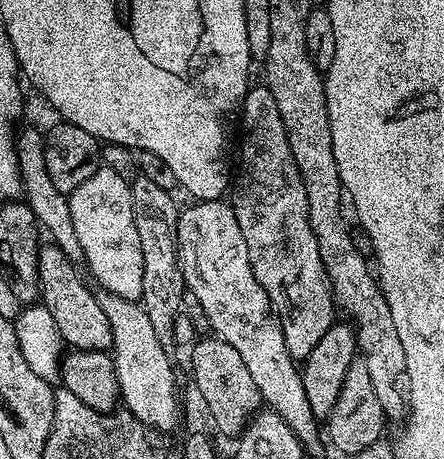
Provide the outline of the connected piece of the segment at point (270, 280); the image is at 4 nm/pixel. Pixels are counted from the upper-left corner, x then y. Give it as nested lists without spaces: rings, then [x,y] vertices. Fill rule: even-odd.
[[[250,86],[245,98],[241,100],[240,115],[241,131],[245,136],[241,139],[241,172],[238,175],[236,172],[235,182],[231,187],[231,195],[234,195],[231,206],[239,229],[243,229],[243,239],[247,241],[252,271],[272,301],[274,314],[283,329],[288,352],[294,359],[303,361],[335,322],[337,310],[332,287],[329,278],[326,277],[326,270],[323,269],[322,258],[319,257],[318,241],[311,233],[307,193],[303,189],[295,157],[291,157],[291,145],[287,141],[283,117],[279,117],[279,105],[275,105],[275,97],[269,92],[268,87]]]

